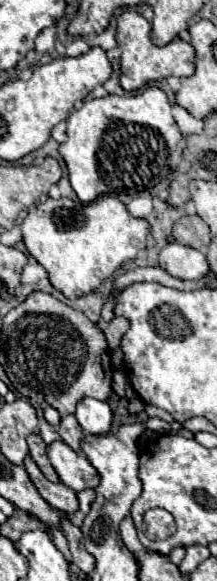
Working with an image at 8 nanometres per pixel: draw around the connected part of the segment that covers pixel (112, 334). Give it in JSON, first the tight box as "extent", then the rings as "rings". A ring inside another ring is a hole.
{"extent":[106,316,130,348],"rings":[[[116,316],[108,326],[106,326],[106,340],[108,340],[108,344],[110,344],[110,348],[116,348],[118,344],[120,344],[120,338],[124,336],[124,332],[128,330],[128,326],[130,326],[130,322],[126,320],[126,318],[122,318],[122,316]]]}

